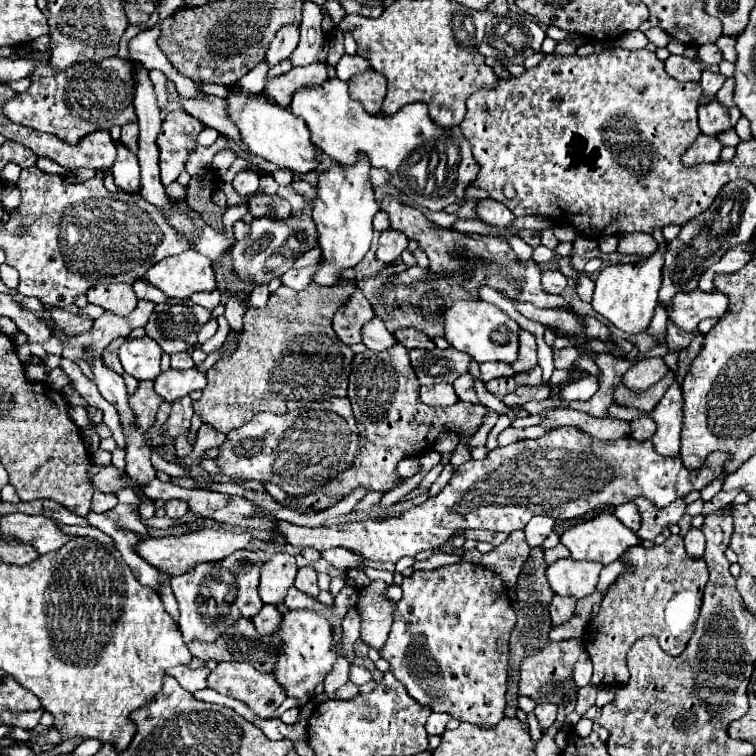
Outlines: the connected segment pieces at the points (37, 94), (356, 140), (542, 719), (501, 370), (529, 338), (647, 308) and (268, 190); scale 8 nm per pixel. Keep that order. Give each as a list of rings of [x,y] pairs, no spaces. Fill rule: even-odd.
[[[109,57],[99,63],[79,63],[69,71],[49,71],[49,67],[37,67],[31,73],[31,87],[25,93],[19,93],[15,99],[5,103],[5,115],[25,127],[53,133],[67,143],[77,143],[77,139],[85,137],[87,133],[105,129],[109,131],[113,125],[125,125],[129,119],[137,119],[133,111],[133,71],[129,71],[129,59]]]
[[[327,79],[321,85],[301,87],[295,91],[291,99],[291,113],[305,119],[309,131],[311,131],[311,143],[319,147],[323,153],[327,153],[337,163],[351,163],[357,155],[357,151],[369,155],[369,161],[373,167],[385,167],[391,173],[391,185],[395,185],[401,193],[407,195],[407,199],[413,205],[427,207],[431,211],[441,211],[447,205],[459,201],[465,193],[465,187],[473,183],[477,177],[477,161],[473,159],[469,151],[469,143],[461,135],[459,129],[447,131],[437,127],[427,113],[425,103],[409,103],[403,109],[399,109],[395,115],[369,115],[359,101],[351,99],[347,81],[341,79]]]
[[[537,703],[535,715],[537,715],[539,723],[541,723],[541,731],[545,733],[553,725],[553,721],[557,717],[557,705],[555,703]]]
[[[481,363],[481,379],[483,381],[491,381],[491,379],[503,377],[503,375],[515,375],[513,371],[509,371],[507,363]]]
[[[521,331],[519,359],[515,363],[511,363],[511,369],[515,373],[527,373],[533,367],[537,367],[537,339],[529,331]]]
[[[657,247],[653,255],[645,257],[639,263],[607,265],[595,281],[595,293],[591,301],[593,309],[629,335],[647,329],[653,317],[653,309],[657,305],[657,291],[661,287],[661,267],[665,263],[663,261],[665,251],[667,247]]]
[[[263,173],[261,181],[259,181],[259,189],[253,195],[275,195],[277,189],[279,189],[279,185],[273,179],[273,175],[271,173]]]

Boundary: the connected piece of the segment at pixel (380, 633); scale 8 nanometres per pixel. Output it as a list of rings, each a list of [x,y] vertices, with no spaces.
[[[371,581],[367,587],[359,589],[355,605],[361,617],[361,641],[377,651],[381,651],[381,647],[385,645],[393,623],[393,609],[397,605],[385,595],[385,591],[387,583]]]

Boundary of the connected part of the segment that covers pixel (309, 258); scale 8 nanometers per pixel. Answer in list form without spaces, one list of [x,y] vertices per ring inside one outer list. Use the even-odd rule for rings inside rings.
[[[309,249],[307,253],[303,253],[301,257],[297,257],[297,261],[295,261],[295,267],[305,267],[305,265],[309,265],[309,263],[315,263],[317,259],[321,257],[321,249]]]

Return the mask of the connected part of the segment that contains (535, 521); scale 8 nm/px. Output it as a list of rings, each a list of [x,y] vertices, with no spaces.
[[[537,515],[533,517],[527,525],[525,525],[525,535],[527,535],[527,543],[529,547],[537,547],[541,545],[547,535],[553,531],[555,527],[555,519],[549,515]]]

